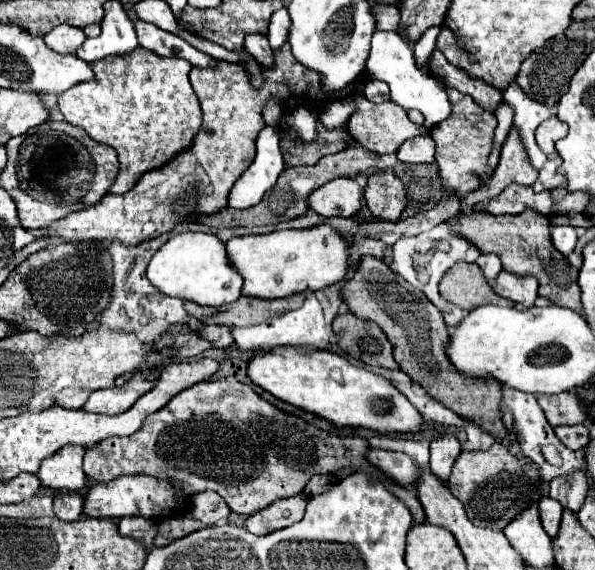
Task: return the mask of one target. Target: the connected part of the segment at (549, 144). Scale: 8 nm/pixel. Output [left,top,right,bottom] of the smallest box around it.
[535,116,567,156]

